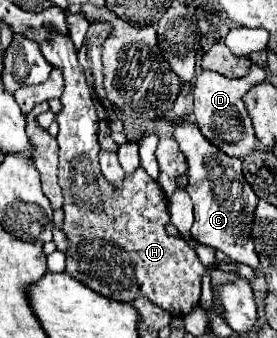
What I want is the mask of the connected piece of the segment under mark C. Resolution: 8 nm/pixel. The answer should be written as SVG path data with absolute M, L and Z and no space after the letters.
M175 121L173 137L179 143L181 153L185 155L189 165L189 183L185 191L195 205L195 223L191 227L191 235L199 243L223 251L235 263L245 263L251 269L257 269L259 259L251 241L251 221L257 205L257 195L243 177L241 161L237 157L223 155L219 147L209 143L197 123Z

